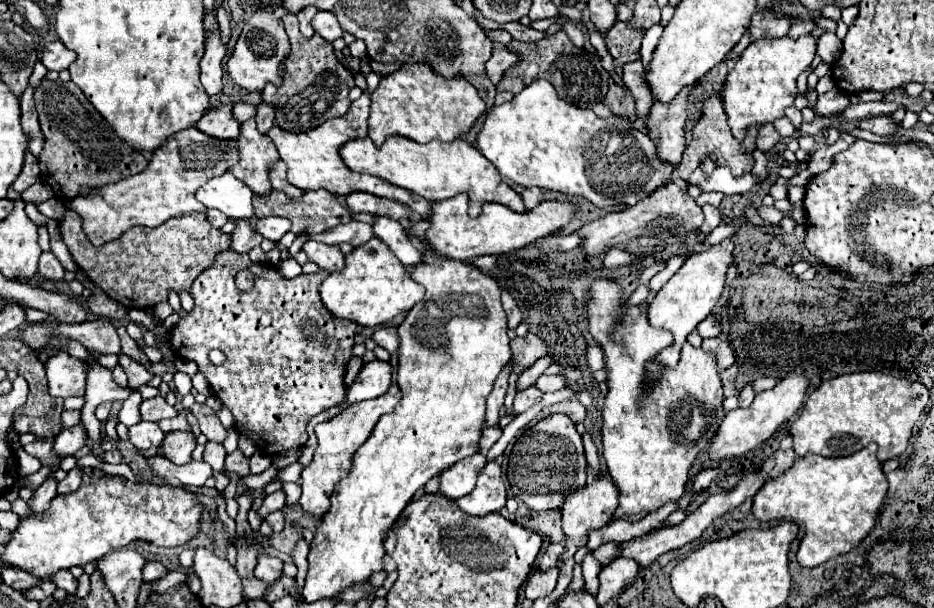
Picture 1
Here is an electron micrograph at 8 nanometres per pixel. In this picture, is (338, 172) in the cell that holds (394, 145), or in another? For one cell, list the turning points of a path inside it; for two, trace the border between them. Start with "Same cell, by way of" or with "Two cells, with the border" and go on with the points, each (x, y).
Two cells, with the border (368, 137), (352, 139), (344, 143), (339, 148), (341, 160), (343, 160), (349, 170), (377, 176), (377, 178), (382, 178), (400, 187)

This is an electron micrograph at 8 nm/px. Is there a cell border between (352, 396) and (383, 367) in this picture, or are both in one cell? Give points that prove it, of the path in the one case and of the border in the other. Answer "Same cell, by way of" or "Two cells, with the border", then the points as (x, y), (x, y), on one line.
Same cell, by way of (376, 376)

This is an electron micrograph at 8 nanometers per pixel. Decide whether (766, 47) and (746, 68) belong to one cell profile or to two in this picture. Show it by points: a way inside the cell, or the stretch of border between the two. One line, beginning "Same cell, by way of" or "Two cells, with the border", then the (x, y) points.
Same cell, by way of (759, 57)

